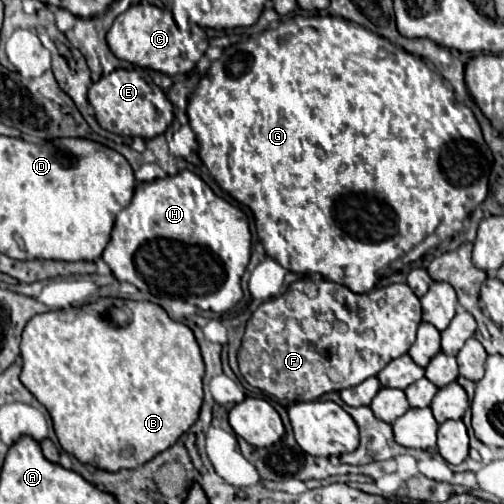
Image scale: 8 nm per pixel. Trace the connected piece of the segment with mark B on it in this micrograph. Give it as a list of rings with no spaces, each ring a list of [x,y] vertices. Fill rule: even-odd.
[[[141,303],[139,307],[135,307],[133,319],[127,327],[113,327],[109,325],[99,313],[91,313],[95,311],[91,305],[83,305],[79,309],[59,309],[59,311],[47,311],[41,315],[35,315],[27,327],[23,329],[23,339],[21,339],[21,359],[23,359],[23,371],[21,371],[21,383],[35,395],[35,399],[49,411],[51,419],[53,419],[53,429],[57,433],[57,439],[61,443],[61,447],[75,455],[81,463],[103,469],[103,471],[119,471],[119,469],[135,469],[143,463],[147,463],[149,459],[153,459],[157,453],[165,451],[167,447],[171,447],[199,417],[199,409],[203,403],[203,387],[201,387],[201,379],[203,379],[203,359],[201,359],[201,351],[199,345],[195,343],[195,335],[191,333],[191,329],[183,323],[177,323],[173,319],[169,319],[169,315],[165,313],[163,307],[155,305],[155,303]]]

